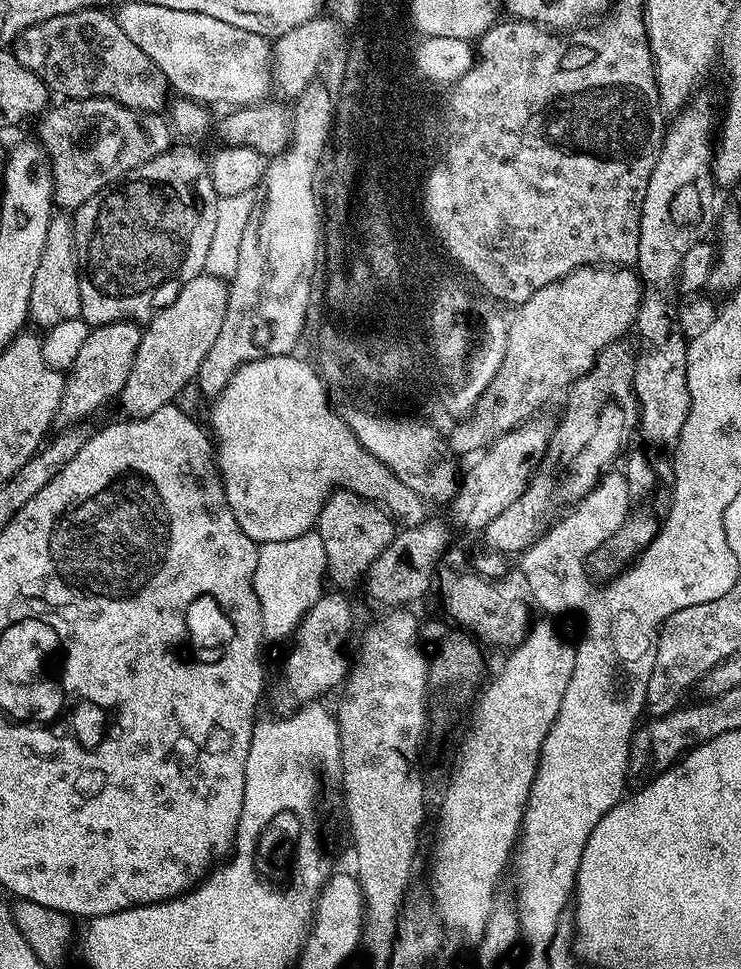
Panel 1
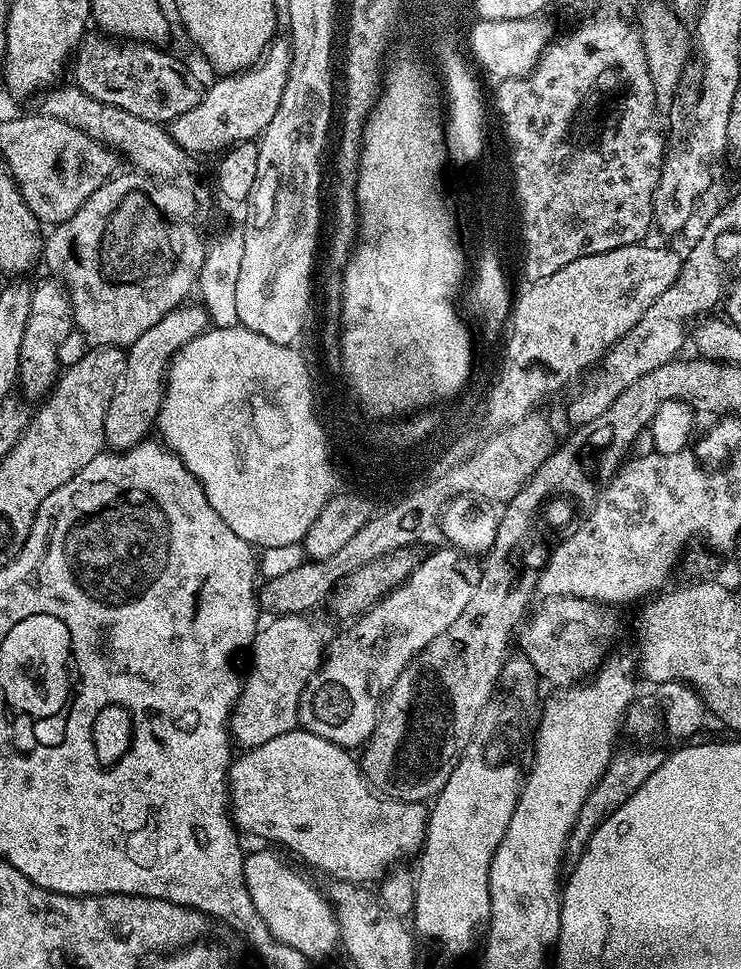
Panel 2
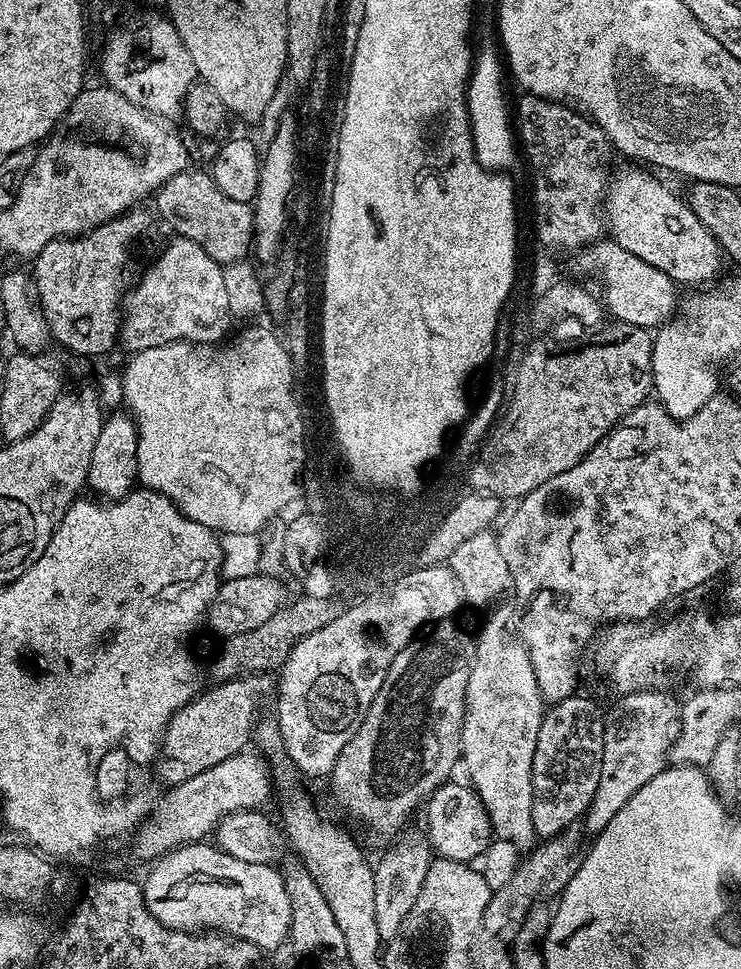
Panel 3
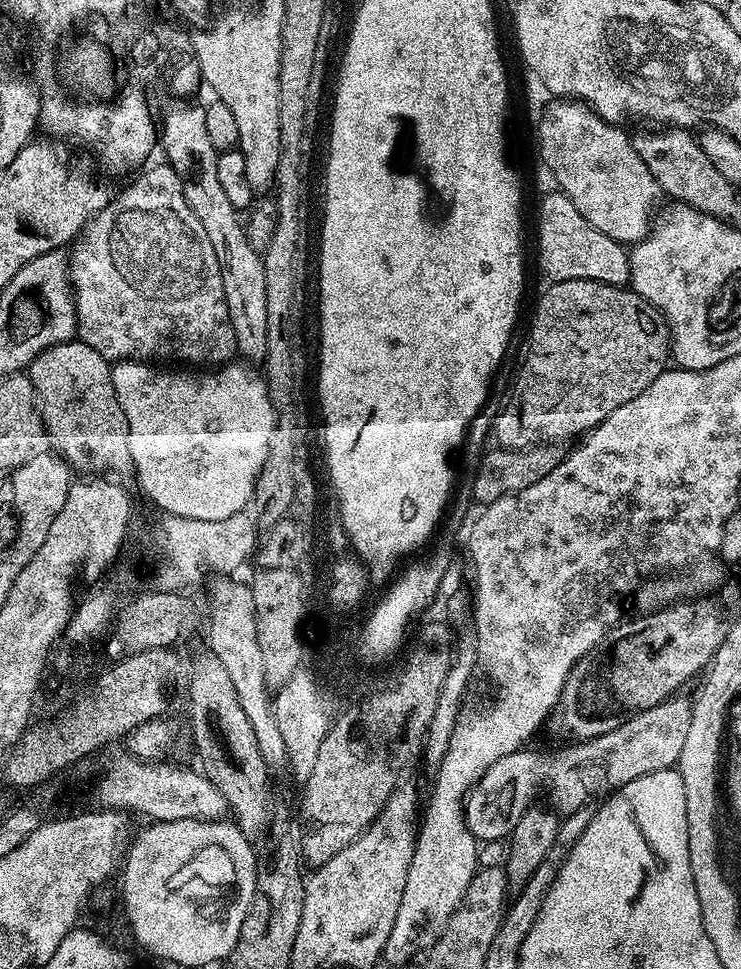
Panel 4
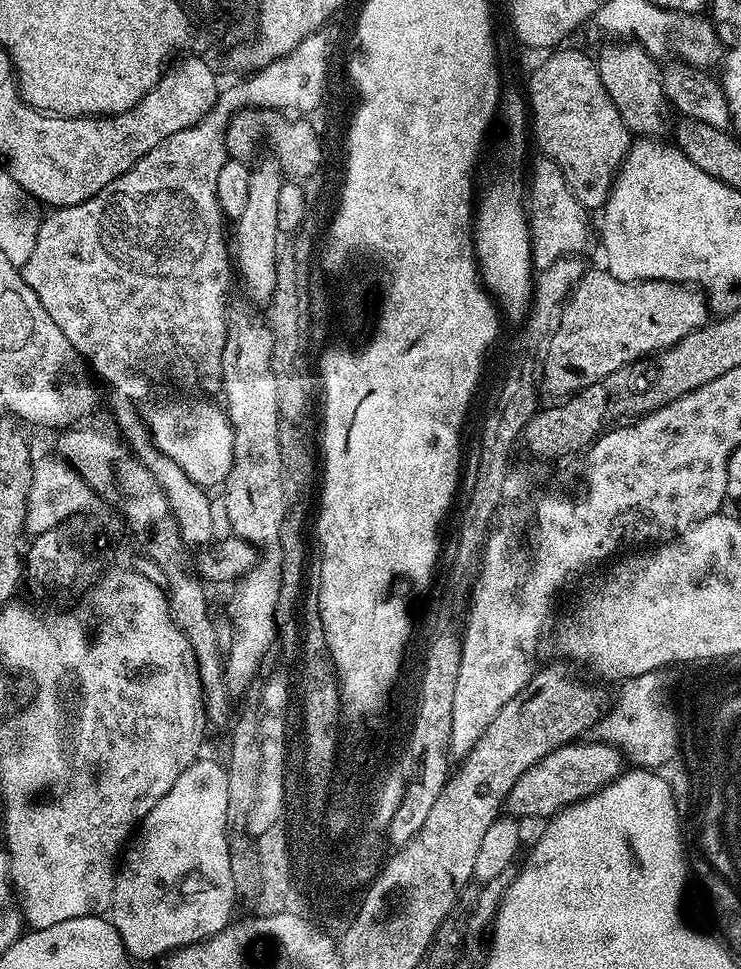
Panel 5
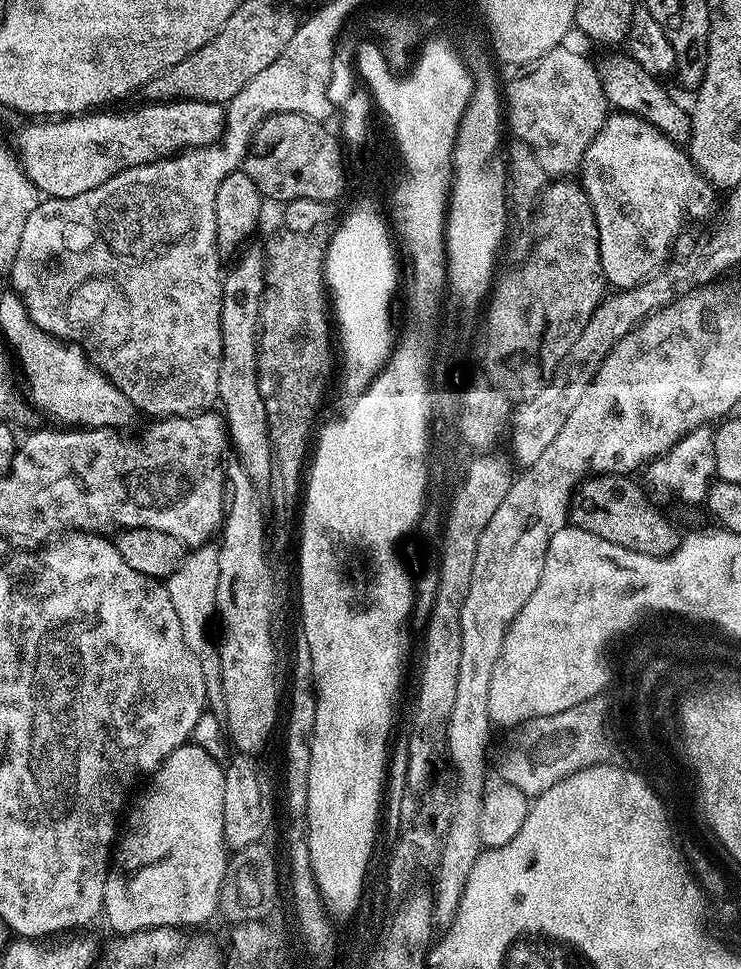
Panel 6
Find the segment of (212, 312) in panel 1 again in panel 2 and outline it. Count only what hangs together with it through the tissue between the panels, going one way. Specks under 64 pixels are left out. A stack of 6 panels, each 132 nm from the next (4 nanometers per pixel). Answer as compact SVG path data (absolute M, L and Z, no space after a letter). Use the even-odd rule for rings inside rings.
M185 302L180 307L170 310L162 322L154 322L138 342L126 350L126 359L122 378L118 378L116 392L110 398L106 418L104 419L104 442L113 452L124 452L136 444L149 439L153 431L156 415L160 413L160 403L164 397L164 381L172 355L186 342L200 336L209 327L207 312L199 303Z

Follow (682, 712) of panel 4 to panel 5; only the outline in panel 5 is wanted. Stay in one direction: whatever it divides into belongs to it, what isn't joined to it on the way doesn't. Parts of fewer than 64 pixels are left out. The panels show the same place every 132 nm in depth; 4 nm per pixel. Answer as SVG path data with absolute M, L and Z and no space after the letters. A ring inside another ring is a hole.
M603 742L584 743L563 744L561 748L546 754L546 758L530 766L530 770L526 770L526 774L522 774L518 782L514 782L506 801L507 811L512 811L513 813L509 813L516 818L521 818L520 816L551 818L563 808L569 808L571 804L585 800L587 796L593 796L621 775L626 761L620 749Z

